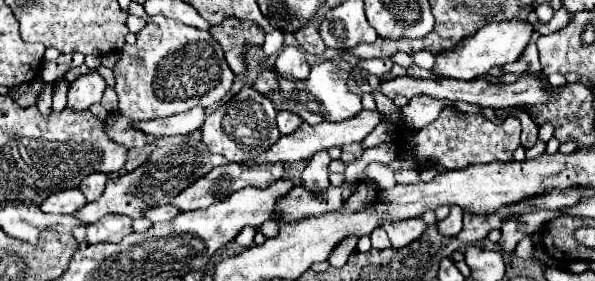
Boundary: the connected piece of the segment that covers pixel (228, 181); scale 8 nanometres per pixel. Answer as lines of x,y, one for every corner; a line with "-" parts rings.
227,163
221,167
215,167
209,171
209,175
197,179
197,183
189,185
185,191
181,191
181,195
177,195
177,199
173,199
173,205
179,207
181,211
195,211
195,209
205,209
215,201
221,201
229,195
233,195
235,191
243,189
243,187
259,187
265,189
269,187
273,181
281,179
285,175
285,165
281,163
265,163
265,165
239,165
239,163

